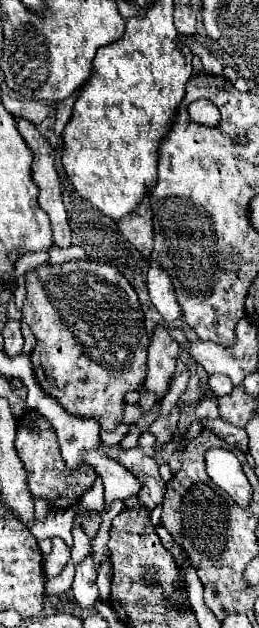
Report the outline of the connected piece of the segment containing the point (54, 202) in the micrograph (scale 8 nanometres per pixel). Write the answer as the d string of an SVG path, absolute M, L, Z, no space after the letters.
M19 118L17 120L17 130L19 134L23 136L23 140L27 142L27 146L31 148L33 152L33 162L31 162L31 176L35 180L35 184L39 186L39 208L43 208L43 212L47 212L49 220L51 220L51 228L53 228L53 246L59 246L59 248L69 248L71 246L71 230L69 230L69 224L67 224L67 212L65 212L65 206L61 202L61 186L59 186L59 176L57 176L57 170L55 170L55 152L53 148L49 146L49 142L39 134L39 130L25 118Z

